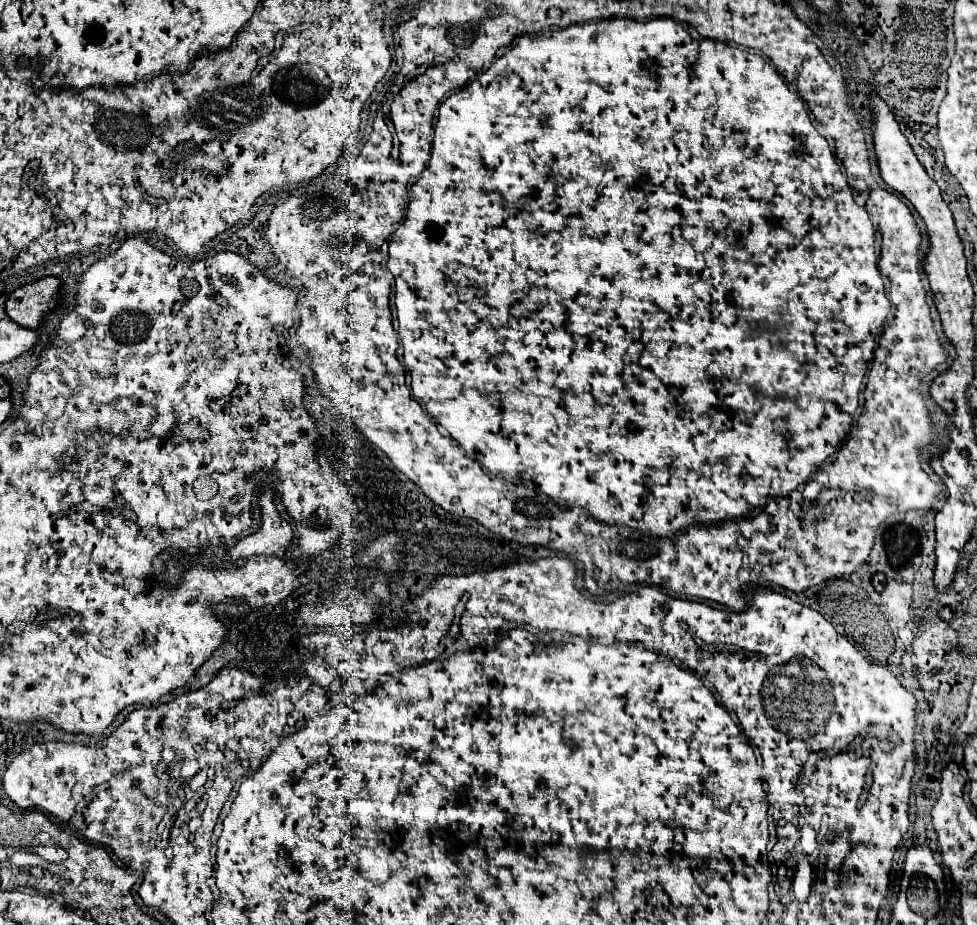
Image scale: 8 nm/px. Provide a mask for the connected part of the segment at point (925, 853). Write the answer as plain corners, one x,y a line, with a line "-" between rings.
911,846
907,850
907,858
905,858
905,866
903,866
903,880
911,882
913,874
943,874
941,866
935,862
935,856
931,852
929,846

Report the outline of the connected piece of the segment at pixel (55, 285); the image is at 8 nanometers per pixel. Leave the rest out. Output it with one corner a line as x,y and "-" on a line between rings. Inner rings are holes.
41,278
17,288
5,302
7,316
25,328
37,328
45,312
49,312
59,298
61,282
57,278

